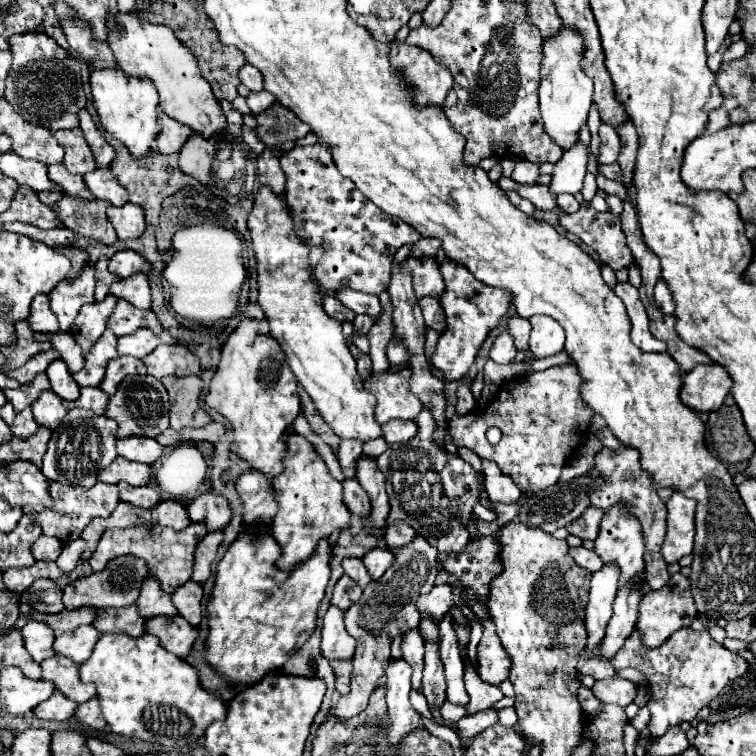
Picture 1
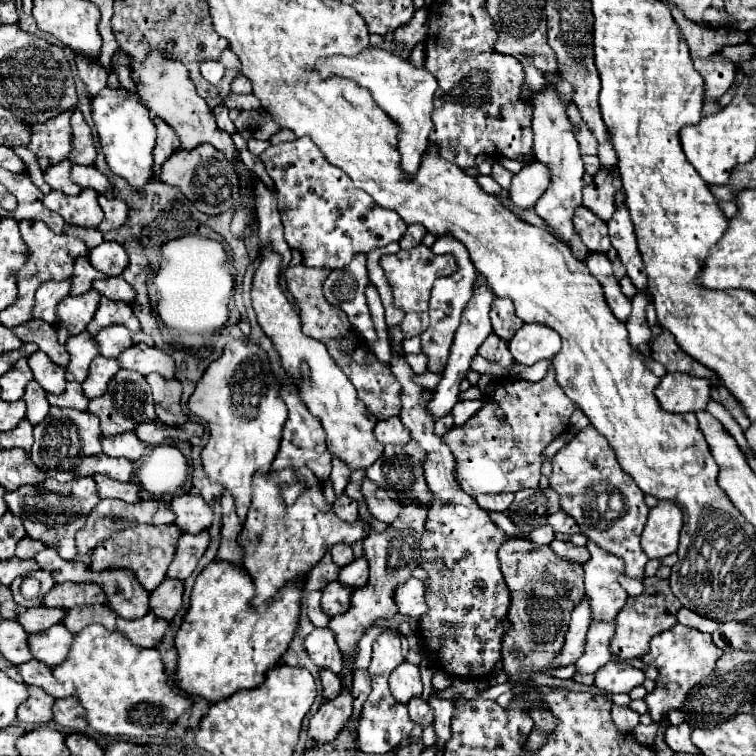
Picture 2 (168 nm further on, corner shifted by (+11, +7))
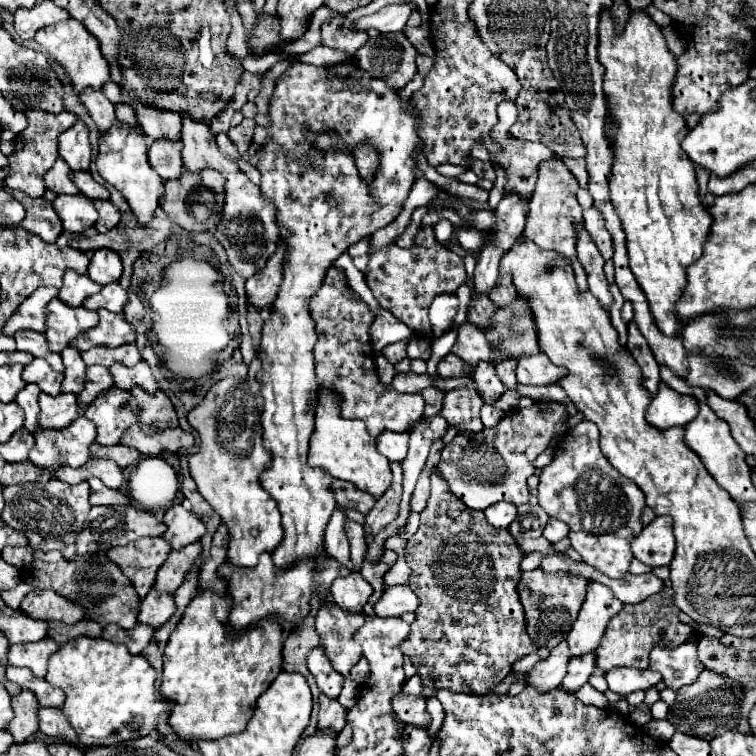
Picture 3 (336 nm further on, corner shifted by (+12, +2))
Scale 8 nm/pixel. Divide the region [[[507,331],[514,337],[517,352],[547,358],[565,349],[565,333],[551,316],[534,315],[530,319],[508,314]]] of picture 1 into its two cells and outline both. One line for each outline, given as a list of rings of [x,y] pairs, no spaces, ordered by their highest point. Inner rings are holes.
[[[515,312],[508,314],[507,318],[507,331],[509,335],[514,337],[514,344],[517,352],[530,354],[529,337],[531,334],[531,325],[529,319],[522,318]]]
[[[534,315],[529,319],[529,351],[535,359],[547,358],[565,349],[565,333],[551,316]]]

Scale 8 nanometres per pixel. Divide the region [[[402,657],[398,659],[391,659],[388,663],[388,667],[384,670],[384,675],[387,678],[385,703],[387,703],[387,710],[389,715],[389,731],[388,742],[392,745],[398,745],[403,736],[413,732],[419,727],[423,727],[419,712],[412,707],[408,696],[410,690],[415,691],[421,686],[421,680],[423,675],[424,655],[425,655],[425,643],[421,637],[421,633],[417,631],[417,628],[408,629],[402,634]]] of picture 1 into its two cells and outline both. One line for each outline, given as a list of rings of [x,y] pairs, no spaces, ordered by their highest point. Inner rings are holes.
[[[417,628],[408,629],[402,634],[402,659],[408,663],[412,670],[411,687],[415,691],[421,686],[423,675],[425,643]]]
[[[402,658],[391,659],[384,670],[387,678],[385,703],[389,715],[388,742],[398,745],[403,736],[423,727],[419,712],[412,707],[408,696],[410,695],[411,666]]]

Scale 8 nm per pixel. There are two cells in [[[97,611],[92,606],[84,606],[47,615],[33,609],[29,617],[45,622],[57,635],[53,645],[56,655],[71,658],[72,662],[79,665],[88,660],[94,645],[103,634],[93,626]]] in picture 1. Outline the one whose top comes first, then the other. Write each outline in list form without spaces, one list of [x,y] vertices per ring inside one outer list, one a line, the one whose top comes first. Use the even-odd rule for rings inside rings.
[[[84,606],[76,610],[64,609],[57,614],[42,614],[36,609],[32,610],[29,617],[34,620],[45,622],[49,628],[52,628],[55,635],[60,635],[63,632],[71,632],[76,628],[93,624],[96,618],[98,609],[92,606]]]
[[[87,624],[57,635],[54,641],[56,655],[66,656],[75,664],[83,664],[92,654],[94,645],[103,633],[93,624]]]

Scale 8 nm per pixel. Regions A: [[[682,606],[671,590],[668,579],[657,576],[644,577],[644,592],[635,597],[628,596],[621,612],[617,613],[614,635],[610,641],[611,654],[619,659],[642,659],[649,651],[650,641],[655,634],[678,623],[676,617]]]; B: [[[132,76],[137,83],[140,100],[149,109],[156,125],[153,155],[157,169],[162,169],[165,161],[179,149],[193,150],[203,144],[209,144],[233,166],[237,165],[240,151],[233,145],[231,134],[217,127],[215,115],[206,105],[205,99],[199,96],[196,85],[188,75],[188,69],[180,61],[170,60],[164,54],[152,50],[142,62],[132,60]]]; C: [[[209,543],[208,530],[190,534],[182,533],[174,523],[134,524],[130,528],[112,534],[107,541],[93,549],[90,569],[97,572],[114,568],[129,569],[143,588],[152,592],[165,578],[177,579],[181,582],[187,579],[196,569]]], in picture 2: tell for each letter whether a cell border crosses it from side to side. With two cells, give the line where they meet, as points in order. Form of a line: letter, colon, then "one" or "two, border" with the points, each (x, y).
A: one
B: two, border (153, 117), (155, 115), (159, 116), (169, 125), (179, 141), (180, 148)
C: two, border (182, 533), (176, 540), (172, 560), (165, 571), (166, 577)

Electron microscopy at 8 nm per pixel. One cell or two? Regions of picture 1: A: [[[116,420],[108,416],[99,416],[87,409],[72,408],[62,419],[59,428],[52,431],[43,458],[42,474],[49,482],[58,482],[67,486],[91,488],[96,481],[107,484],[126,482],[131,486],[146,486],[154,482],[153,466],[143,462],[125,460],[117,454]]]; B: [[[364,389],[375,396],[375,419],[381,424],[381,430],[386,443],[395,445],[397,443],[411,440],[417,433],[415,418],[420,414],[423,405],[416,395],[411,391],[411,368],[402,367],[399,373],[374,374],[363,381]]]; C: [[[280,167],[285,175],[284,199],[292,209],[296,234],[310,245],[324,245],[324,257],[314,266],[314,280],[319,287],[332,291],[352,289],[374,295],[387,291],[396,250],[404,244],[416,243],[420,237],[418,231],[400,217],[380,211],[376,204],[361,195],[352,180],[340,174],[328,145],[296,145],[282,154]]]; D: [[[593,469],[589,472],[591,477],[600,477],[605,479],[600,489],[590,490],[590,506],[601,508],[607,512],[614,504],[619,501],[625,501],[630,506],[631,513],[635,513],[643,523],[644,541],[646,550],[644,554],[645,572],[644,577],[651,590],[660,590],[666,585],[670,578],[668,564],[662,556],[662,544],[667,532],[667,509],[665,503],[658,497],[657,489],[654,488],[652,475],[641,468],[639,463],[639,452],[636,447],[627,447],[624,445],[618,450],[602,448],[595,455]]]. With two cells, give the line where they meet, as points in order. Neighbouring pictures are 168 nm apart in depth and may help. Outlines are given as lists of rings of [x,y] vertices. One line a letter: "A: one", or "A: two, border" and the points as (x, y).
A: two, border (119, 455), (97, 474), (98, 480)
B: two, border (414, 421), (411, 419), (392, 418), (381, 425)
C: one
D: one

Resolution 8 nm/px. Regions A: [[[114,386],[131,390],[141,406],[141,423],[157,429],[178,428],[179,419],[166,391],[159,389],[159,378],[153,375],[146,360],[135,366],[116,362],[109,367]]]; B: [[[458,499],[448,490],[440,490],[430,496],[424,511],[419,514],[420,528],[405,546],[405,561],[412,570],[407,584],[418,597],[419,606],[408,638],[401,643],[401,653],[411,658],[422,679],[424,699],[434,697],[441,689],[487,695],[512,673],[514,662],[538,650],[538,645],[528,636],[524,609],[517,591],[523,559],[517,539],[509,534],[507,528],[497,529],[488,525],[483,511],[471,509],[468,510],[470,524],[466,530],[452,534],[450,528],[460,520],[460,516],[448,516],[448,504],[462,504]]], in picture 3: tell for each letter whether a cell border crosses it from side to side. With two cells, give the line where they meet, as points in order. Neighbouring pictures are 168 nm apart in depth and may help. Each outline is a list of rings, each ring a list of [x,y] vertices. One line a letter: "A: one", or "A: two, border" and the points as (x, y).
A: two, border (130, 389), (136, 385), (145, 388), (150, 393), (159, 389)
B: one

